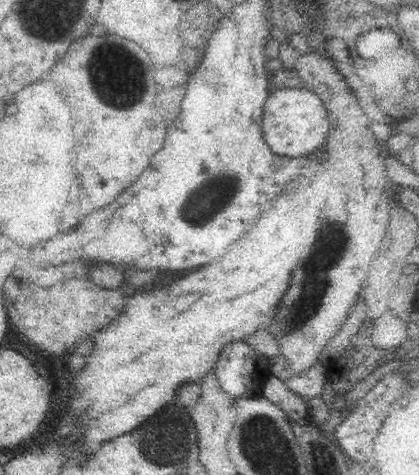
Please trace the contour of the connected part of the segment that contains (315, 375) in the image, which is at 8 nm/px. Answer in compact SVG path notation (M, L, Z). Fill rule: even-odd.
M318 360L304 372L291 374L283 383L294 395L302 398L318 397L326 380L325 367Z

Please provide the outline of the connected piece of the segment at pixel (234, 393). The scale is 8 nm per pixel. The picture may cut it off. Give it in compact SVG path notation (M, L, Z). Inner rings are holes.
M244 340L227 343L215 362L213 373L220 388L233 400L261 396L264 376L258 374L258 360L262 353L254 350Z

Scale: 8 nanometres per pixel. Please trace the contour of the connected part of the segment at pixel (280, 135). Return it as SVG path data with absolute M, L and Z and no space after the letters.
M303 86L296 89L272 89L263 104L261 121L262 136L270 146L270 152L288 158L316 152L324 145L330 130L329 113L323 101L312 89Z

